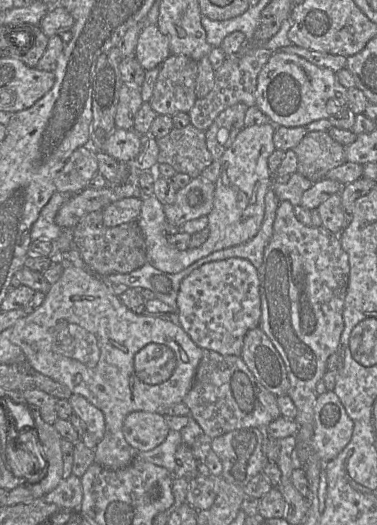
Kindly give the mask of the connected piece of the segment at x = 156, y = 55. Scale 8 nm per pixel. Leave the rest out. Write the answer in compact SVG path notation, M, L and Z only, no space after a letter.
M148 24L141 31L137 45L135 48L135 57L141 66L146 70L152 70L156 66L161 66L162 63L171 55L169 38L162 34L157 25Z

